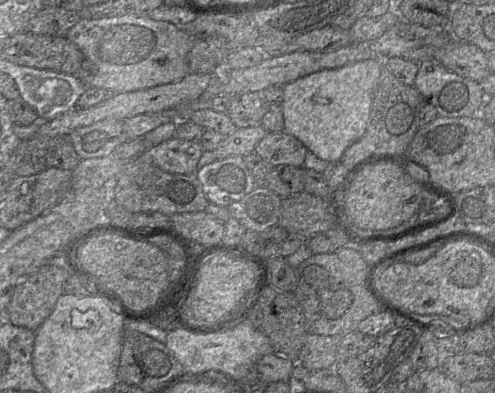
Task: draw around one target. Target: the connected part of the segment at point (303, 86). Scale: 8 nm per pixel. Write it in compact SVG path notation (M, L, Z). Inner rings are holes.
M382 58L364 59L342 67L317 71L283 85L281 106L284 131L298 138L308 151L322 160L339 162L344 151L358 140L367 129L374 90L380 77L382 65Z

